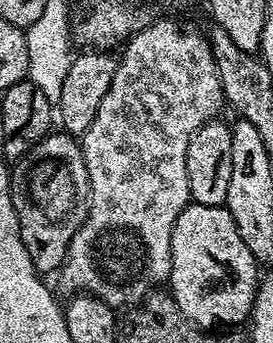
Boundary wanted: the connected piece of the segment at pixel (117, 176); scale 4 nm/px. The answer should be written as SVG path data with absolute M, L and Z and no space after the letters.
M154 20L147 28L139 30L134 37L130 37L123 46L120 54L115 79L111 79L111 87L107 87L107 95L103 95L103 103L99 103L99 111L95 111L95 119L91 119L91 127L80 138L83 159L87 163L89 176L89 217L79 227L75 239L65 256L65 264L59 270L59 278L72 292L77 295L97 297L103 303L112 305L114 310L121 311L126 307L140 305L150 293L160 290L168 282L171 271L171 231L175 219L190 204L191 198L187 187L187 147L191 143L191 135L199 131L199 127L214 120L217 113L226 104L225 92L219 83L219 71L213 58L213 48L209 45L208 36L197 29L184 29L177 21Z

